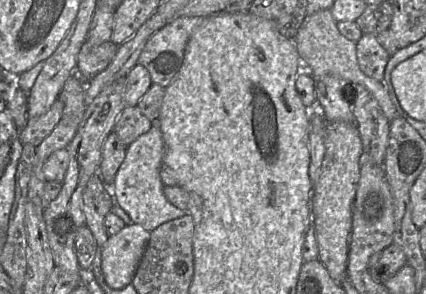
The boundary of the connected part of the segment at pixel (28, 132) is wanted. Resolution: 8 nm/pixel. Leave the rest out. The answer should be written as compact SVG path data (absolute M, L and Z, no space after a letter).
M57 99L38 117L28 120L27 125L18 136L21 143L38 146L59 124L62 113L63 103Z

